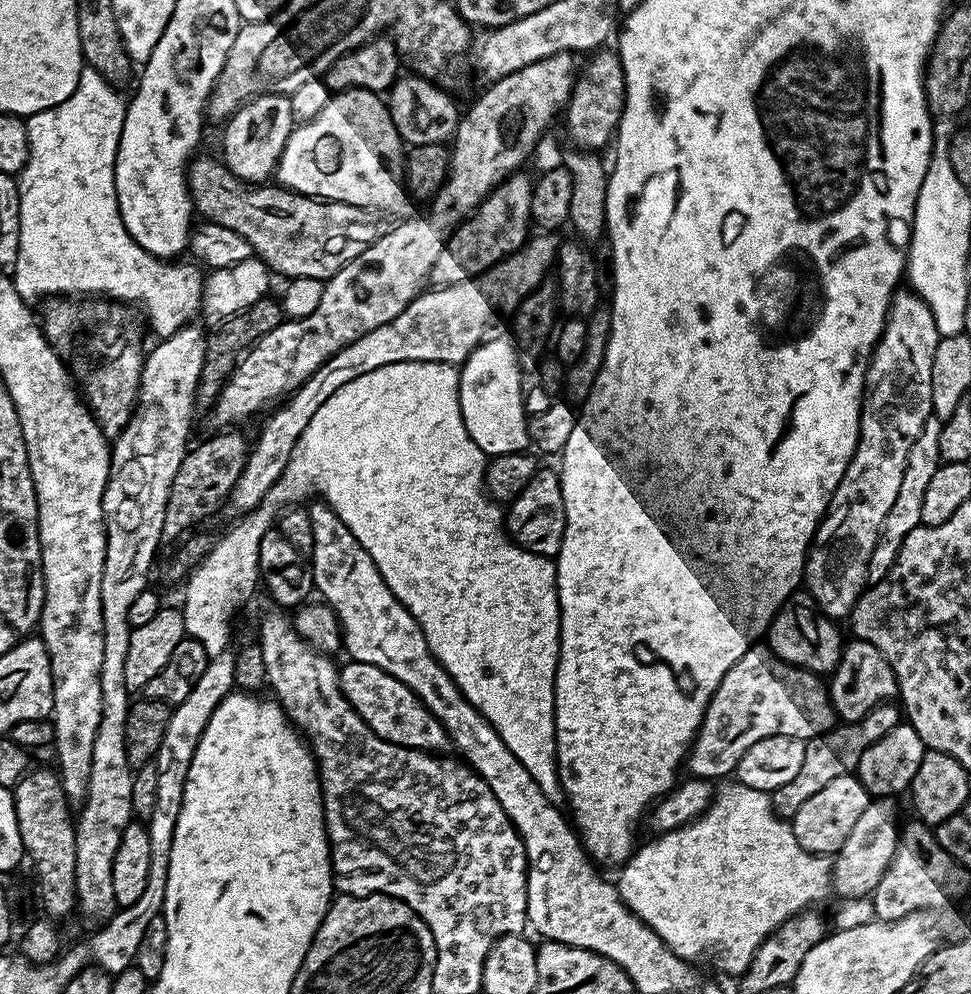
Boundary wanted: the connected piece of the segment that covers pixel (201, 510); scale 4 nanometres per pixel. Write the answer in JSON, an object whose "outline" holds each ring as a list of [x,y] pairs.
{"outline":[[[220,430],[209,440],[200,445],[189,447],[182,458],[182,466],[178,466],[178,474],[174,474],[174,482],[170,486],[170,498],[166,502],[166,518],[164,519],[164,540],[176,540],[183,532],[191,530],[195,524],[212,516],[225,504],[232,492],[244,464],[248,461],[250,442],[240,430]]]}

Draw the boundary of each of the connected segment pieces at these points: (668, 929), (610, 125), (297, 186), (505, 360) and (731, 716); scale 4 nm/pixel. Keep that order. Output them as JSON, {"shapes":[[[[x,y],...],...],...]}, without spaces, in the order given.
{"shapes":[[[[724,782],[721,784],[724,785],[721,788],[719,785],[715,789],[712,805],[696,820],[691,820],[690,823],[681,828],[659,833],[655,838],[652,838],[656,840],[650,841],[649,844],[641,843],[619,869],[619,872],[621,872],[618,884],[622,889],[624,905],[643,924],[650,926],[654,930],[654,934],[658,934],[658,938],[662,938],[662,942],[666,942],[666,946],[670,946],[670,950],[674,954],[685,958],[693,958],[692,956],[700,956],[703,952],[709,952],[716,959],[716,964],[722,971],[729,972],[733,978],[739,978],[744,975],[745,970],[750,966],[758,946],[762,946],[762,942],[777,926],[785,924],[791,916],[797,916],[800,912],[811,909],[813,906],[820,906],[816,904],[822,903],[827,898],[828,892],[830,896],[833,891],[832,860],[826,856],[813,856],[811,852],[802,850],[802,846],[798,846],[798,838],[794,838],[791,823],[780,819],[776,811],[772,809],[772,798],[769,793],[754,790],[750,786],[739,782]]],[[[610,48],[597,49],[588,59],[590,59],[586,68],[581,71],[579,78],[572,89],[572,96],[564,110],[564,119],[566,118],[566,130],[569,138],[583,151],[601,151],[607,143],[611,143],[616,129],[619,128],[621,115],[624,112],[624,100],[627,88],[624,80],[624,68],[621,66],[621,60],[617,51],[610,51]]],[[[348,88],[345,92],[338,92],[329,95],[326,106],[322,106],[322,110],[318,110],[318,114],[313,120],[305,120],[297,123],[293,127],[290,138],[286,142],[286,146],[280,155],[280,161],[276,163],[276,171],[274,173],[274,180],[281,188],[289,188],[291,192],[297,192],[303,196],[315,196],[322,200],[337,200],[338,202],[346,202],[353,204],[359,208],[370,208],[377,213],[385,214],[389,212],[390,215],[396,216],[392,218],[400,218],[409,211],[408,200],[410,201],[409,193],[406,191],[404,183],[404,157],[406,155],[406,145],[401,140],[398,130],[394,126],[392,116],[388,112],[388,105],[383,99],[375,92],[367,92],[361,88]]],[[[507,335],[485,339],[460,368],[460,405],[466,430],[491,458],[529,447],[528,413],[524,411],[526,376],[520,370],[516,346]]],[[[757,642],[750,650],[746,650],[746,654],[742,654],[742,658],[738,658],[738,662],[734,662],[734,666],[730,666],[730,670],[726,670],[726,678],[718,682],[718,690],[714,690],[706,706],[706,714],[696,730],[696,738],[688,749],[686,768],[687,771],[688,768],[692,771],[689,773],[693,777],[702,780],[715,781],[716,776],[728,778],[735,773],[742,754],[746,754],[746,750],[750,750],[754,742],[762,742],[762,738],[775,736],[789,736],[807,742],[828,732],[837,720],[828,697],[827,683],[817,673],[808,672],[805,668],[778,659],[767,643]]]]}

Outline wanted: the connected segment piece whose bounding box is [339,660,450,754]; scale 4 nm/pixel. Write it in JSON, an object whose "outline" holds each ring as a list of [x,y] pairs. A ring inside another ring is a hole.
{"outline":[[[352,660],[339,669],[340,689],[346,702],[366,722],[366,726],[378,738],[403,748],[419,752],[444,754],[449,751],[448,732],[440,725],[438,718],[398,678],[386,674],[373,664]]]}

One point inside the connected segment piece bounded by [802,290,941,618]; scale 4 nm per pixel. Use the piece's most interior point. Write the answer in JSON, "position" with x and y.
{"position":[897,402]}

